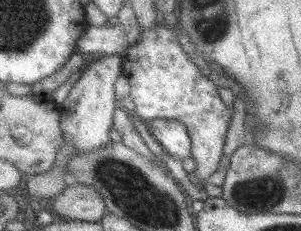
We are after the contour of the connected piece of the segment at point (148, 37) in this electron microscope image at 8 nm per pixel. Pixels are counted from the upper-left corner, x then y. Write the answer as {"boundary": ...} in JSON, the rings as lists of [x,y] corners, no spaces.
{"boundary":[[[158,24],[152,30],[145,30],[136,44],[124,51],[124,72],[129,75],[131,94],[135,108],[132,114],[139,116],[145,123],[156,119],[179,120],[189,127],[193,140],[191,158],[197,164],[194,172],[202,186],[212,177],[224,156],[226,132],[232,120],[232,109],[219,102],[215,97],[215,87],[180,45],[175,28]]]}

